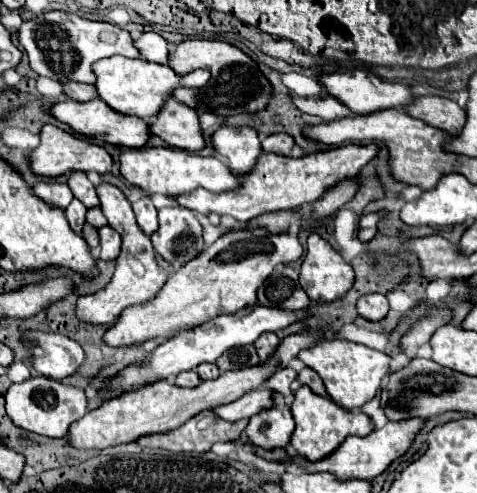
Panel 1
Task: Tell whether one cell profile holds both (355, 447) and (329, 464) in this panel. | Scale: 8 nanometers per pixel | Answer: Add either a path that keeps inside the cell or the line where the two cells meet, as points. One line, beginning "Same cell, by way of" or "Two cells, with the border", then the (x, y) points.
Same cell, by way of (346, 459)

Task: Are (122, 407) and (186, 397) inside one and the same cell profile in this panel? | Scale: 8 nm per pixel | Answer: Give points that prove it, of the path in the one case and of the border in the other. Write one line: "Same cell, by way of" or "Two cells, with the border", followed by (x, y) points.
Same cell, by way of (154, 400)

